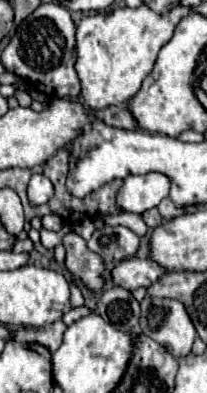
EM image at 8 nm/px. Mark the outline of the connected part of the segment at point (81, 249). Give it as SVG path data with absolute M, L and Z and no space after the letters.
M76 232L66 234L62 242L66 246L66 268L68 268L68 272L78 282L82 282L90 292L102 292L104 284L106 284L104 260L96 252L88 250L86 242Z

